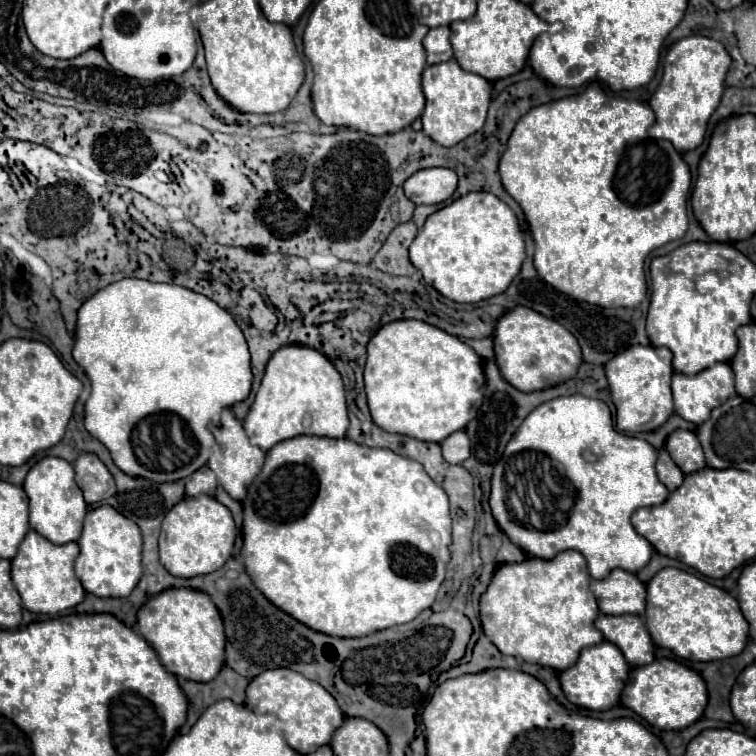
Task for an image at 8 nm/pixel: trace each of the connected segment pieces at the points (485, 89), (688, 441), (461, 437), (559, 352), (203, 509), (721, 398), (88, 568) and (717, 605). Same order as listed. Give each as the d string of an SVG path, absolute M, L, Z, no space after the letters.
M455 59L431 65L423 71L423 93L427 99L425 111L421 115L423 131L435 143L453 147L483 127L491 103L491 83L481 75L461 69Z
M683 429L673 431L665 443L665 449L669 451L671 459L677 463L677 467L685 475L695 473L705 467L703 447L693 431L683 431Z
M455 431L453 435L449 435L441 443L441 449L443 449L443 457L451 465L461 465L471 455L471 443L469 443L469 437L465 431Z
M515 307L507 311L493 335L497 365L507 383L519 391L541 391L565 383L577 375L581 365L581 349L577 339L557 321L543 317L529 307Z
M199 495L197 499L181 499L177 507L165 515L165 523L161 525L159 537L159 555L163 567L173 577L197 577L207 575L225 565L225 561L233 555L235 545L235 523L225 505L221 505L211 495Z
M717 363L717 365L693 375L693 377L683 375L683 373L675 373L673 383L671 383L671 391L673 391L673 401L675 401L675 413L681 415L689 423L701 425L705 419L709 419L709 415L715 407L719 407L721 403L725 403L729 397L735 395L733 371L729 367L729 363Z
M101 505L87 513L83 535L79 543L79 557L75 561L75 573L87 593L97 597L127 597L141 579L141 531L121 513L109 505Z
M665 567L661 569L649 583L646 584L646 628L649 629L651 623L651 639L655 645L671 649L677 657L687 659L687 661L719 661L727 657L739 655L745 645L747 645L747 635L749 635L749 623L745 623L745 617L741 615L739 603L735 597L731 597L727 591L709 585L707 581L699 579L697 575L675 569L675 567Z

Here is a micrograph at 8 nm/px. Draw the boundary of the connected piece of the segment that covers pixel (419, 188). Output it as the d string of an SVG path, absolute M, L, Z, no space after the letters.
M445 167L417 171L405 181L405 195L415 205L437 205L455 193L457 181L457 173Z

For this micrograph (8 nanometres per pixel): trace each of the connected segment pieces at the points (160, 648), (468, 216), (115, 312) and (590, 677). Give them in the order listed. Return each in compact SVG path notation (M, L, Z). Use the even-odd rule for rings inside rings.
M167 589L151 597L137 613L141 635L157 651L163 667L183 679L207 683L225 665L225 631L215 603L203 591Z
M481 191L469 193L429 215L423 229L419 229L415 241L409 247L409 257L411 263L423 273L425 283L437 289L441 295L457 303L477 303L507 291L525 259L525 241L515 213L493 193Z
M127 277L121 281L109 283L107 287L99 289L95 295L91 295L87 301L83 301L83 305L77 311L73 359L83 367L83 371L87 373L87 377L91 381L91 395L85 403L85 419L83 419L85 429L109 449L113 463L123 473L127 473L131 477L145 477L153 483L173 483L173 481L193 475L197 469L201 469L209 461L209 455L217 445L215 437L213 437L213 429L219 427L221 411L233 407L239 401L245 401L249 397L251 385L253 385L249 347L247 347L241 327L235 323L235 319L229 311L219 307L209 297L195 293L187 287L171 285L171 283L153 283L153 281L135 279L135 277Z
M603 641L599 645L583 649L579 661L573 667L565 669L559 681L565 697L573 705L589 711L605 711L619 703L619 695L625 687L627 677L629 677L629 665L625 663L625 657L621 655L621 651L617 651L617 647L613 647L613 643Z

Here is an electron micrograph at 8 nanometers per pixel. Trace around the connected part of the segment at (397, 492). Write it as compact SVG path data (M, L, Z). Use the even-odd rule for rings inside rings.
M293 437L277 443L265 459L261 475L251 483L249 495L243 501L243 549L241 557L245 569L253 579L255 587L275 605L281 607L287 615L307 625L313 631L331 635L331 637L365 637L369 633L389 629L413 621L425 609L429 609L437 597L441 583L445 581L445 567L451 561L451 515L449 501L445 491L425 473L421 463L401 457L391 449L375 449L359 445L351 439L329 439L329 437Z

